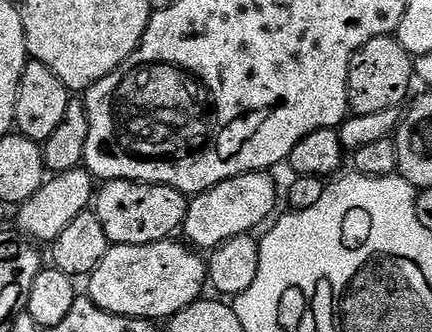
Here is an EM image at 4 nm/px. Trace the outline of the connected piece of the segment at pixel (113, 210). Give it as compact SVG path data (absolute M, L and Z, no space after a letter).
M104 181L93 195L93 213L105 228L108 243L117 246L136 246L165 242L180 229L187 215L188 195L172 186L156 182Z

